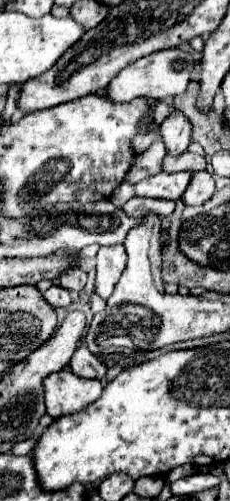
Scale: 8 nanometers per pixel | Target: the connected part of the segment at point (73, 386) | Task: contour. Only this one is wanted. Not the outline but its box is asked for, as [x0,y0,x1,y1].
[44,370,102,418]

